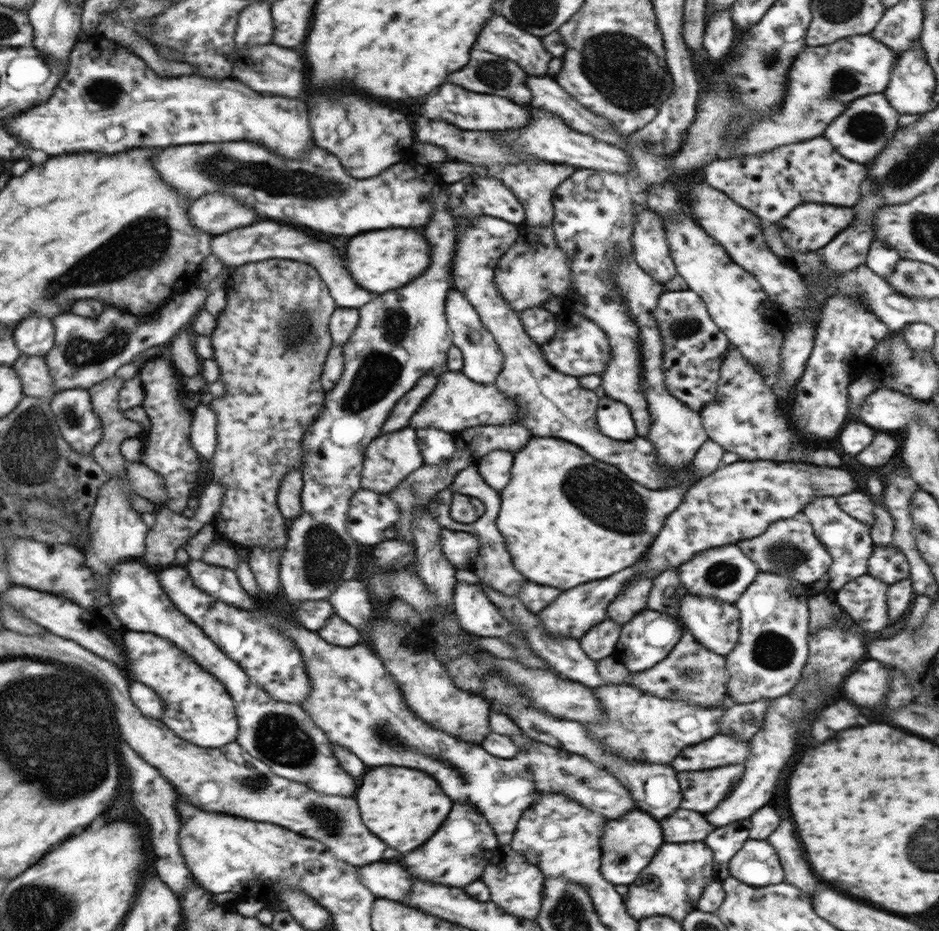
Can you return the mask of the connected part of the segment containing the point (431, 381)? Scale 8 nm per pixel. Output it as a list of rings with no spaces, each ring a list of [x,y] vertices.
[[[434,372],[426,374],[424,378],[420,378],[414,388],[396,402],[396,406],[390,412],[390,416],[386,418],[386,423],[380,428],[380,434],[394,432],[408,426],[410,417],[414,415],[423,400],[433,392],[437,383],[438,377]]]

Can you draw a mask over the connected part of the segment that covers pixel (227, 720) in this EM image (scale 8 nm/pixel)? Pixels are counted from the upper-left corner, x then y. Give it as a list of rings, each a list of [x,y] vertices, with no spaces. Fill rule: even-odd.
[[[128,632],[124,634],[124,656],[128,659],[126,674],[131,681],[138,681],[152,687],[164,701],[166,709],[162,712],[163,716],[160,720],[174,730],[176,736],[202,748],[221,748],[235,742],[238,738],[238,712],[236,712],[231,693],[216,675],[202,668],[200,663],[196,663],[192,656],[184,653],[180,647],[176,647],[171,640],[149,632]]]

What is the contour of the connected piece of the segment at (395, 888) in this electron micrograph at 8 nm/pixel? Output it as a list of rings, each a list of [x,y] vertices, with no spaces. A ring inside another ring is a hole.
[[[376,862],[368,864],[360,870],[360,880],[378,899],[390,899],[404,903],[404,898],[410,894],[412,880],[410,874],[398,864]]]

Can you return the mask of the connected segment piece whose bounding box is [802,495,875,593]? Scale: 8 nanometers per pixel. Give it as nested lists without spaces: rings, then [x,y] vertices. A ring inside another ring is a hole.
[[[830,495],[814,497],[808,501],[808,505],[802,509],[802,512],[808,517],[818,540],[824,544],[833,558],[833,564],[827,572],[832,593],[840,590],[850,580],[868,573],[868,561],[875,546],[868,525],[855,520],[847,512],[842,511],[838,505],[838,499]]]

